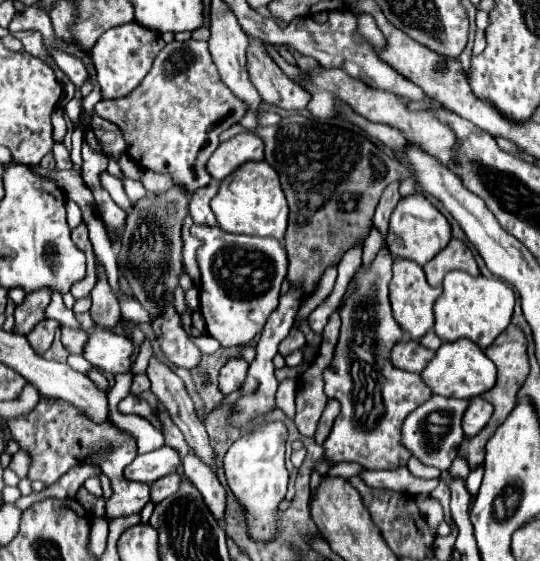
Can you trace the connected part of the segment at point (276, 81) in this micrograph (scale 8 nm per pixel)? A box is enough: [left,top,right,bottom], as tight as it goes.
[246,36,310,110]

